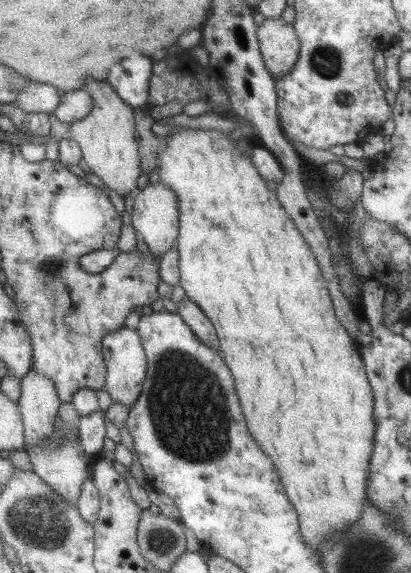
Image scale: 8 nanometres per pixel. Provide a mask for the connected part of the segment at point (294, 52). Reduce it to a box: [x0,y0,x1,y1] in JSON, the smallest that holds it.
[256,18,299,79]

